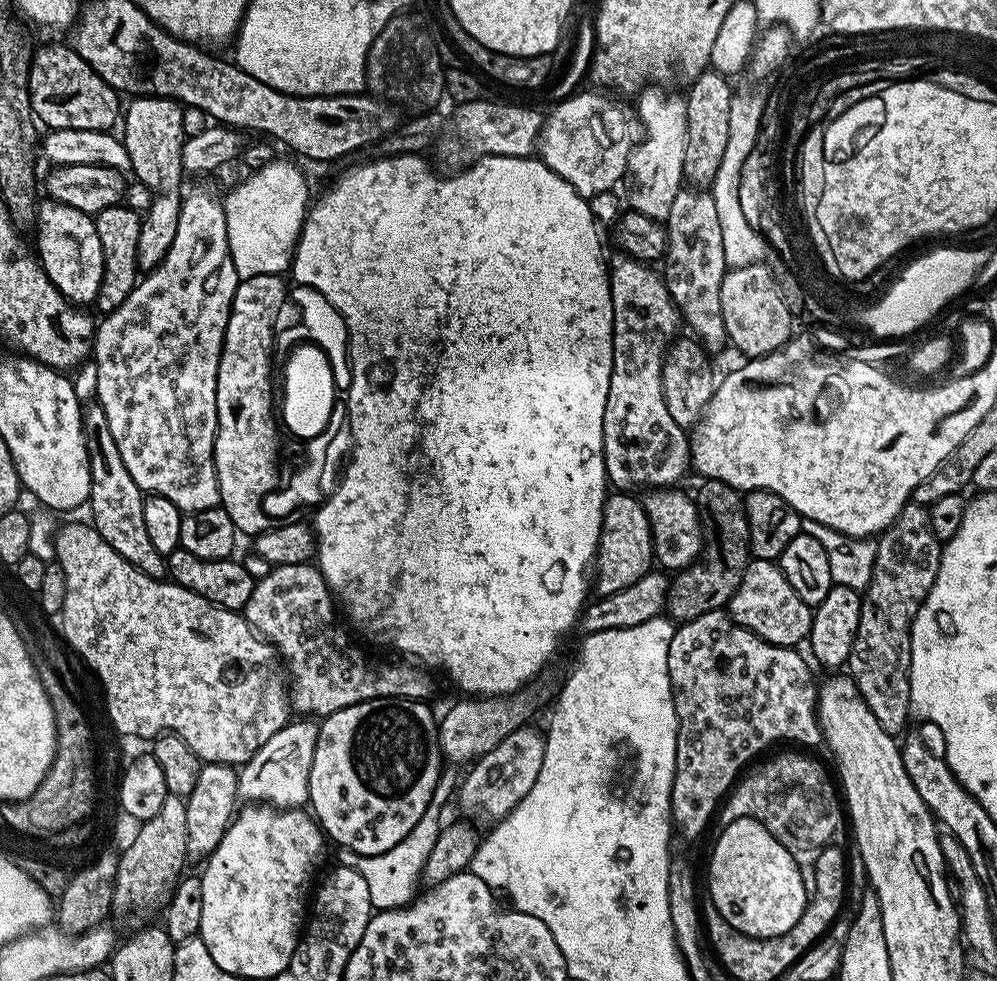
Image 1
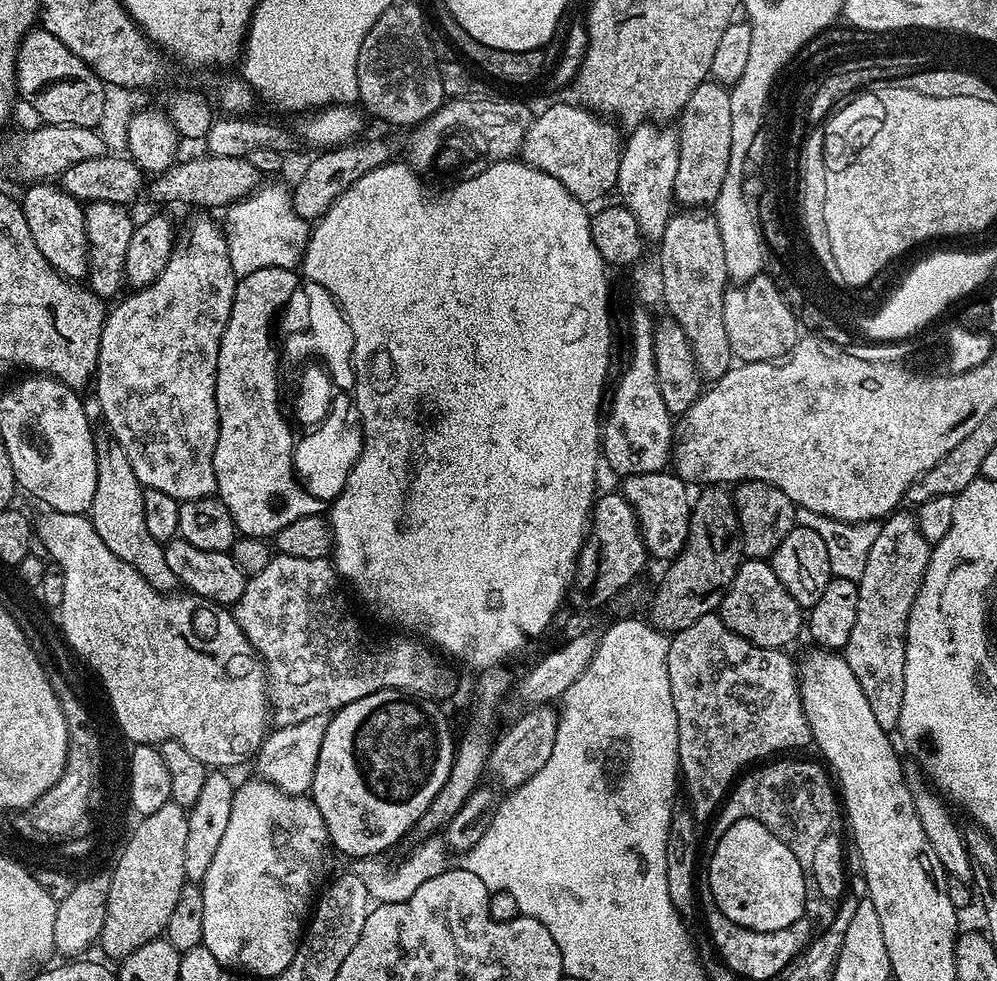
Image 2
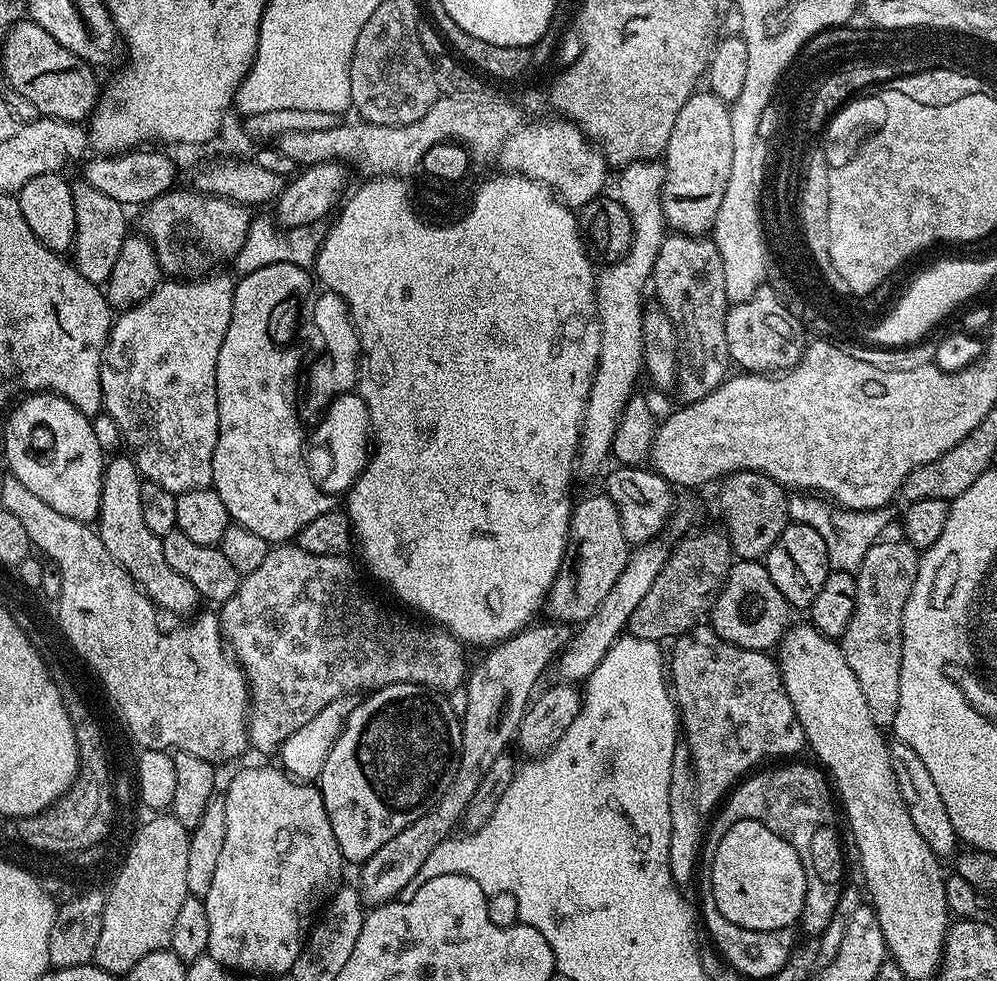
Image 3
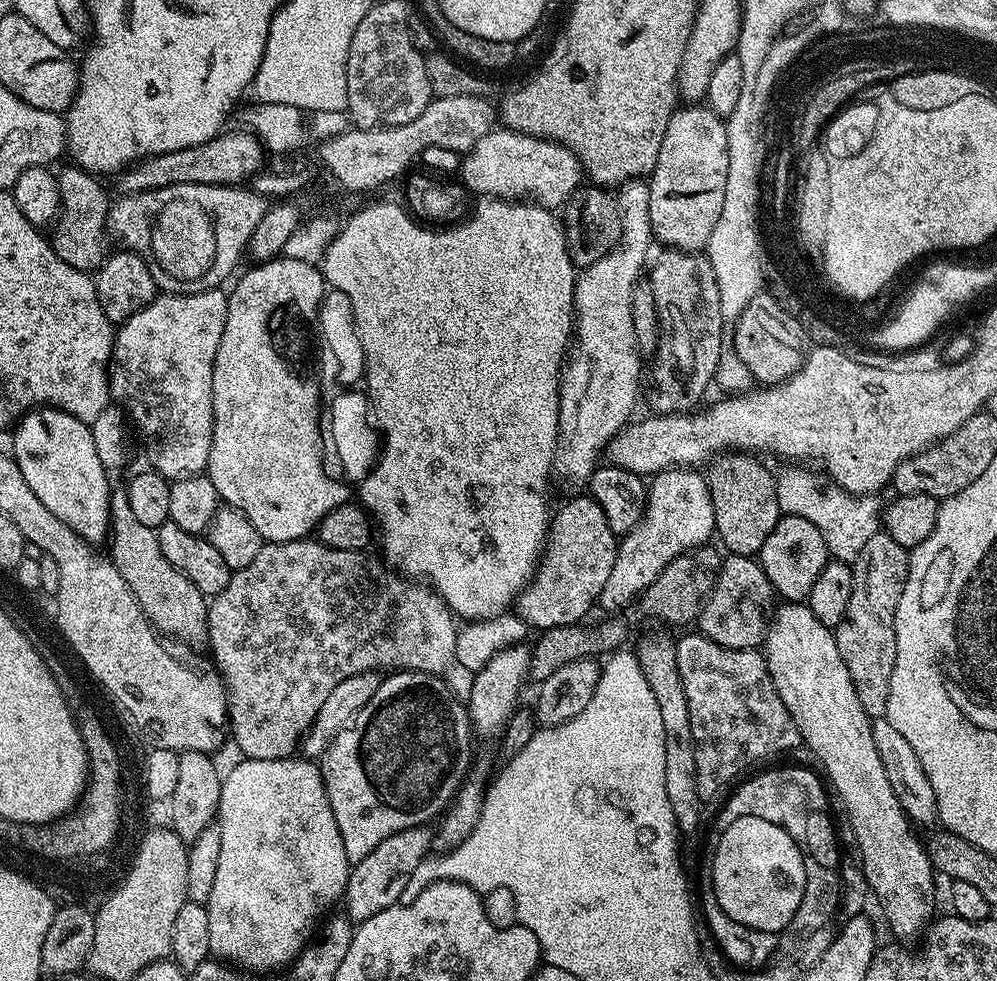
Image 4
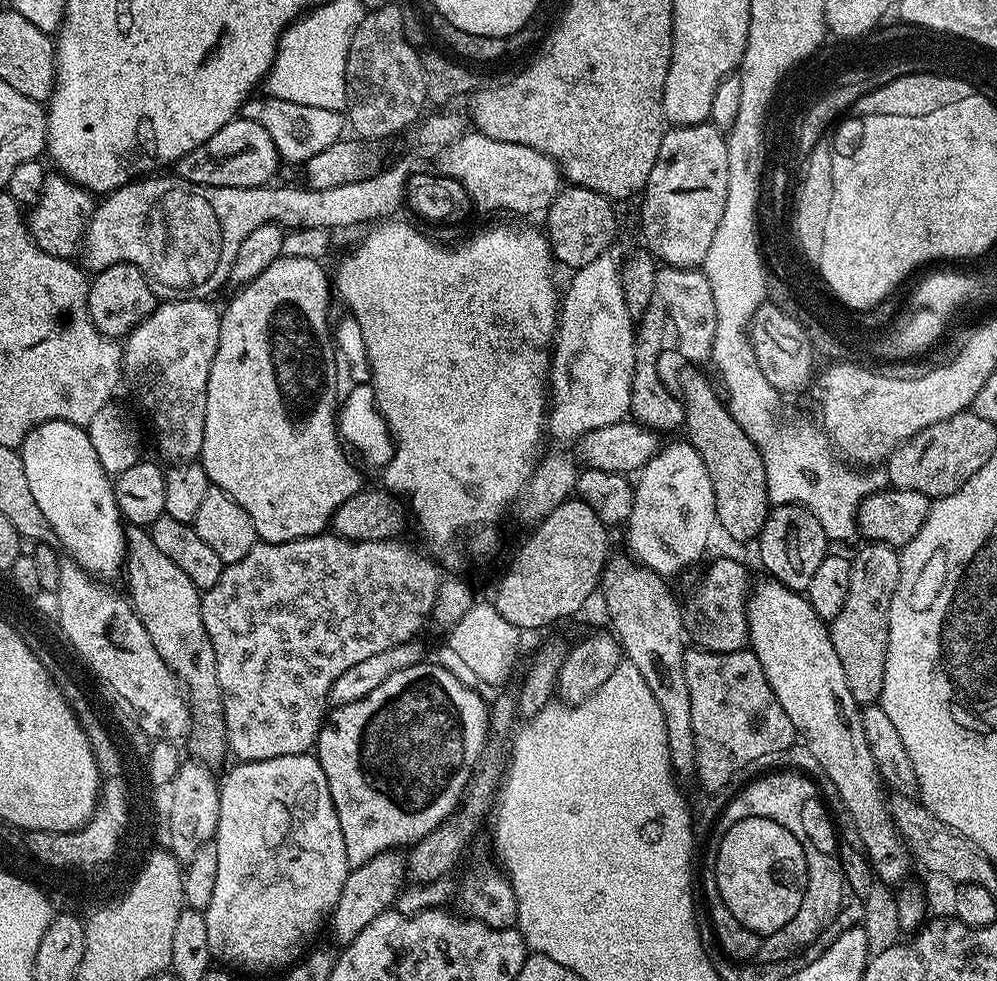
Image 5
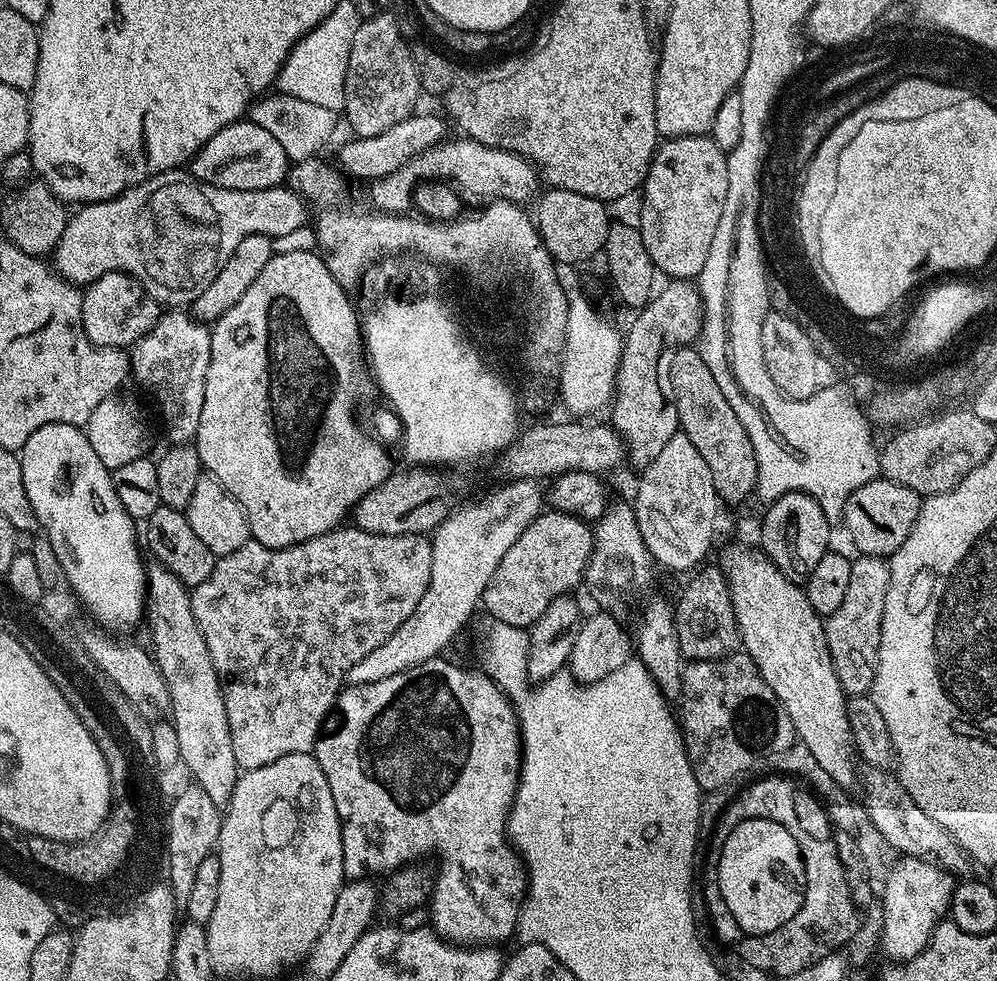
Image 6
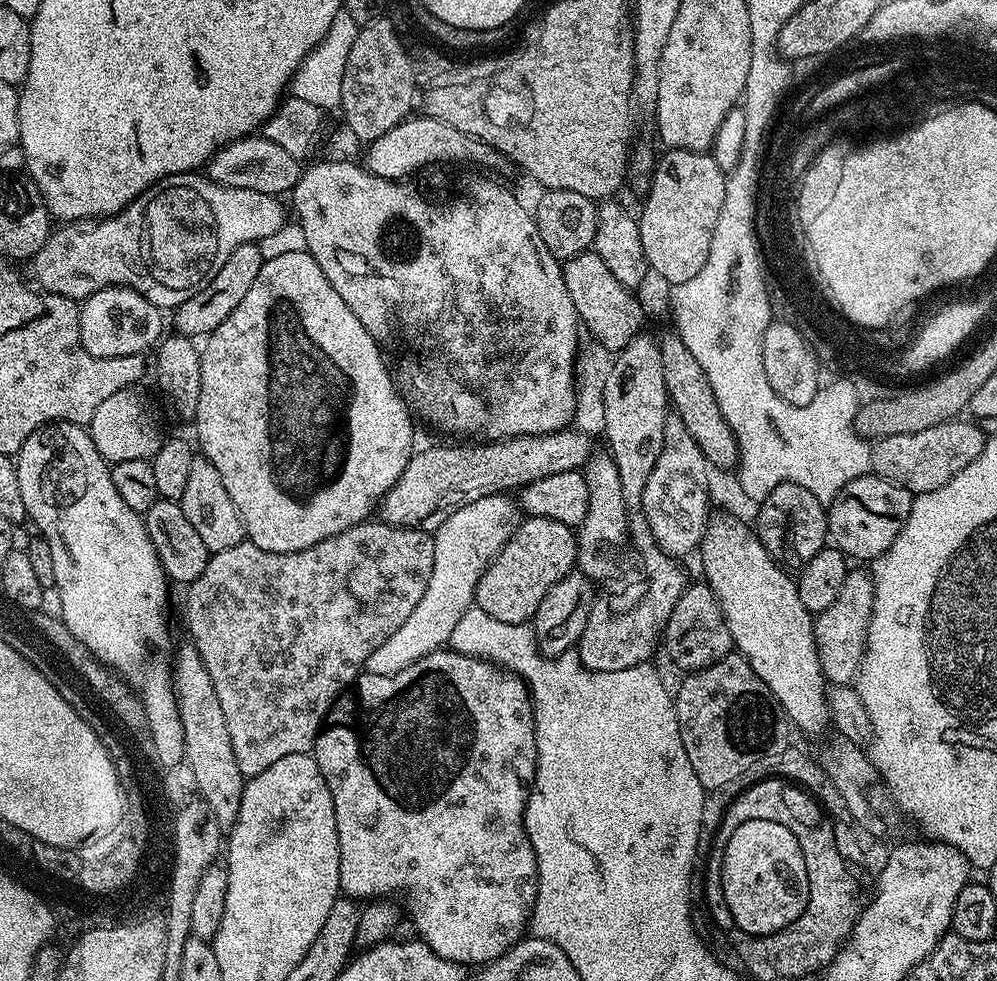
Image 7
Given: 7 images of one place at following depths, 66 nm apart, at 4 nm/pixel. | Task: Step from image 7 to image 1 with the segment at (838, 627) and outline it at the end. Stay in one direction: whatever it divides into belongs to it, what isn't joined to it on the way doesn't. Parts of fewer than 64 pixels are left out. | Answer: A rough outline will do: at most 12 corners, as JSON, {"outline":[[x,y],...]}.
{"outline":[[925,505],[876,540],[846,668],[878,726],[910,720],[910,638],[940,565]]}

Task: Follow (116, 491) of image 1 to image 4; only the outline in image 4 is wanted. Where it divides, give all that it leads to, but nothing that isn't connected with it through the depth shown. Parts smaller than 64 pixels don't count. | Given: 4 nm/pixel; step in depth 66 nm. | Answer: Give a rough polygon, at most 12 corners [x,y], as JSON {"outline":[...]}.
{"outline":[[127,491],[110,559],[161,637],[207,645],[209,601],[166,562]]}

